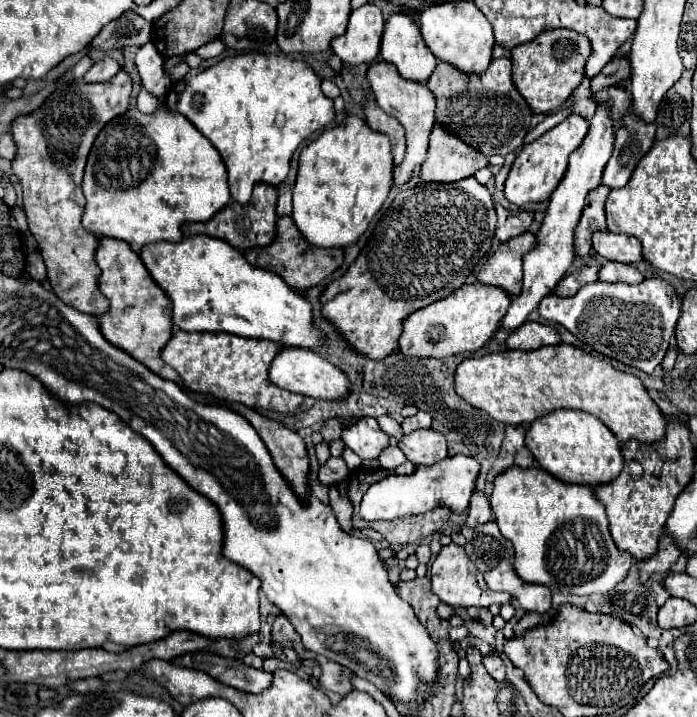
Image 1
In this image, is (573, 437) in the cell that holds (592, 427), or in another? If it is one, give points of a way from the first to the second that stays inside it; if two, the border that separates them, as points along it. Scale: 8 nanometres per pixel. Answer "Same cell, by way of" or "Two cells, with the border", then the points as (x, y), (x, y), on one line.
Same cell, by way of (580, 430)

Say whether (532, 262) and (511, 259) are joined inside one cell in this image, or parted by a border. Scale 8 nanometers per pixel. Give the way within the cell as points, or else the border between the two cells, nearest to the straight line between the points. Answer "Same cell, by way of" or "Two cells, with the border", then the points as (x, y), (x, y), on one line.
Two cells, with the border (510, 297), (520, 294), (522, 288), (522, 259), (529, 250), (532, 250), (532, 247), (535, 247), (536, 235)

